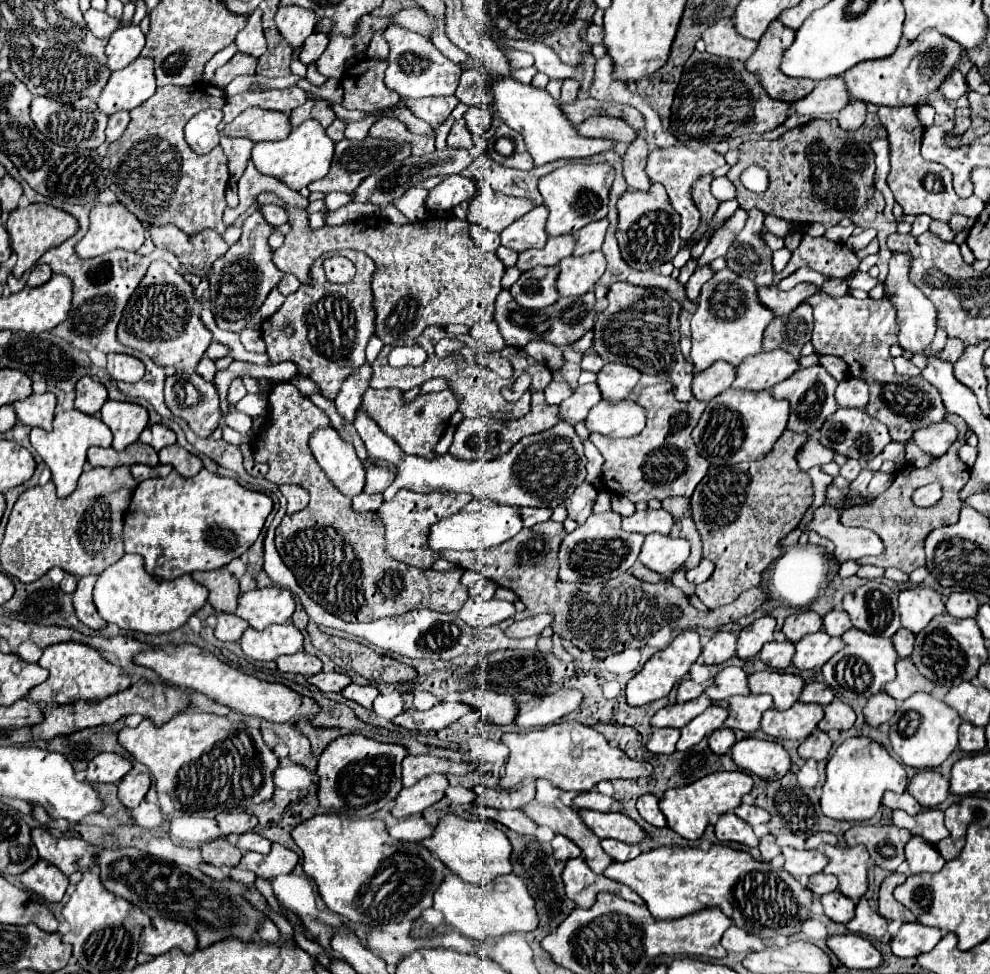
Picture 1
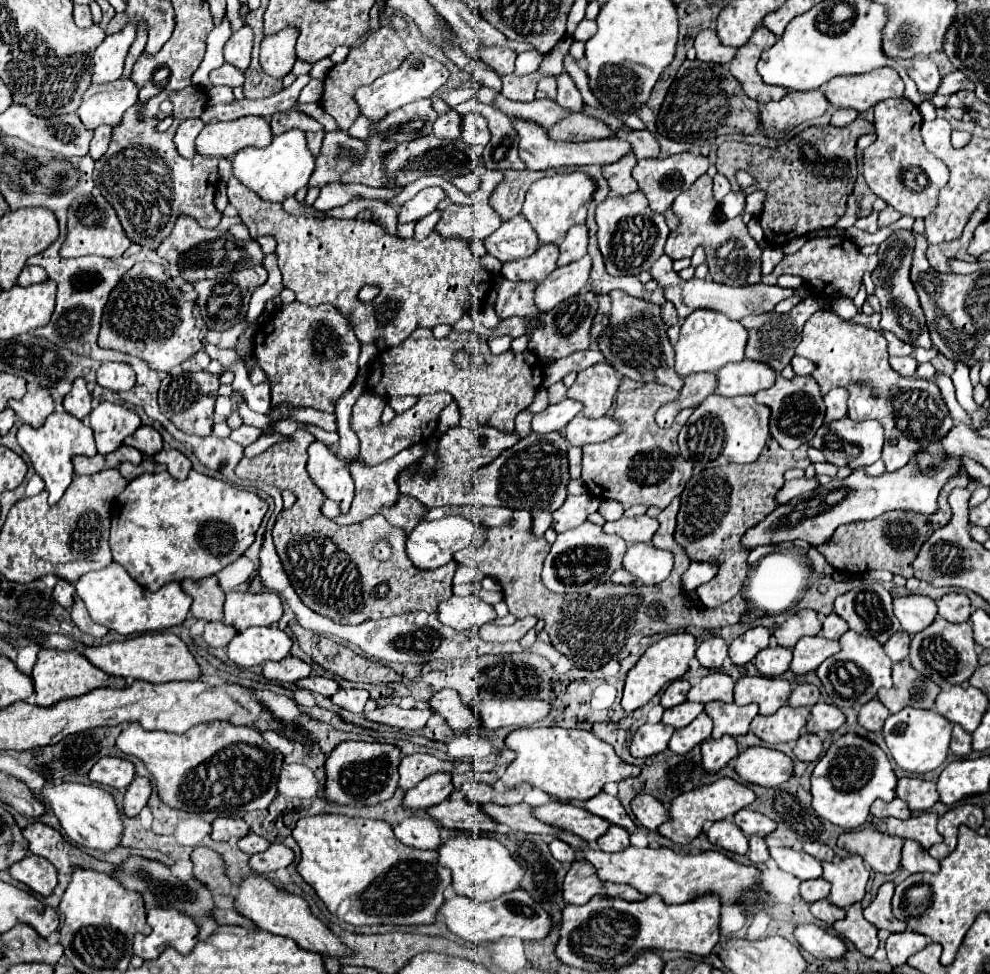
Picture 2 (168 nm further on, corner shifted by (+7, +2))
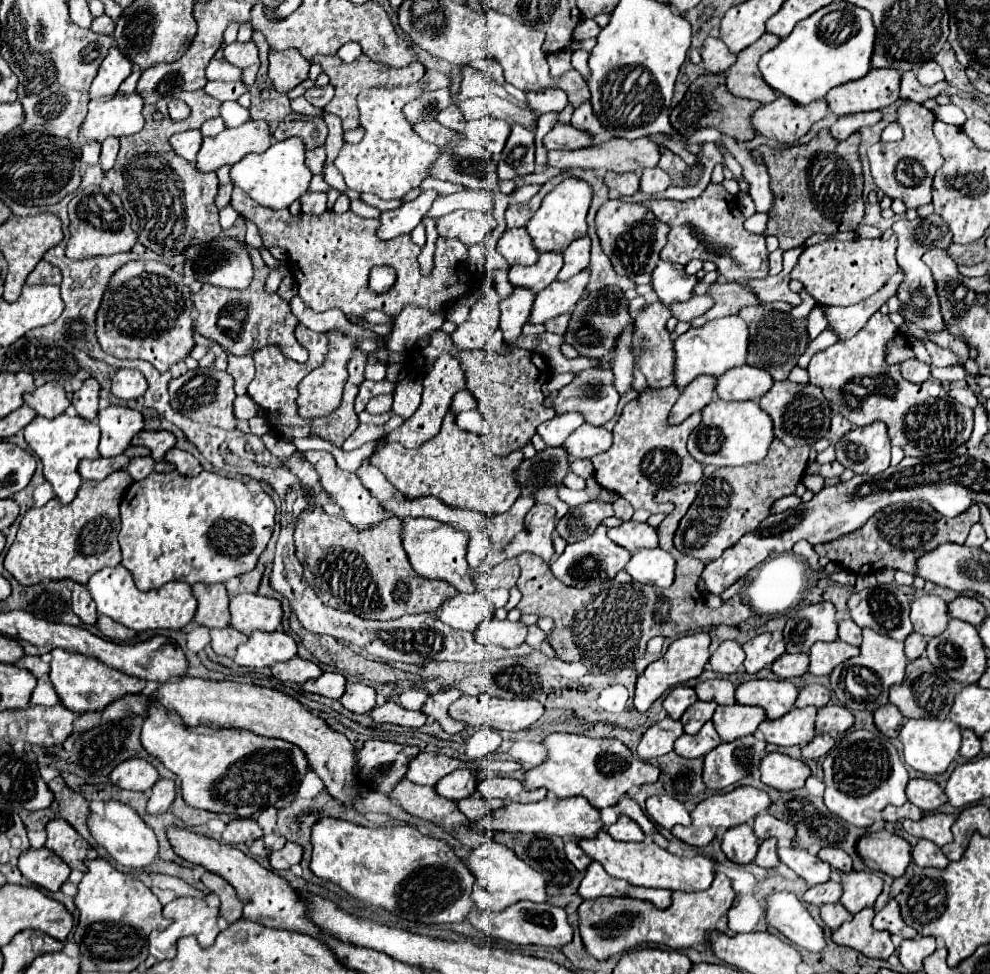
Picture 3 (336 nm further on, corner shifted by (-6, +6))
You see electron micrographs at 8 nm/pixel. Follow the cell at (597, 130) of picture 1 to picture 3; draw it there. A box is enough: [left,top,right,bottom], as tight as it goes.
[542,123,590,151]

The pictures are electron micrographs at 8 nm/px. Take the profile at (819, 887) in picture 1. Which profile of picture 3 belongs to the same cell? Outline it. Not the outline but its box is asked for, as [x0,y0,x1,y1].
[804,881,842,905]

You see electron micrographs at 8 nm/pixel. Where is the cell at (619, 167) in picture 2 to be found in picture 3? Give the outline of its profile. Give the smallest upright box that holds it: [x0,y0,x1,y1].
[604,173,638,195]

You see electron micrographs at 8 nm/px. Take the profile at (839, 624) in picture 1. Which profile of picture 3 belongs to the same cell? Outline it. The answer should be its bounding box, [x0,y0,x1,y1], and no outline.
[838,619,862,647]

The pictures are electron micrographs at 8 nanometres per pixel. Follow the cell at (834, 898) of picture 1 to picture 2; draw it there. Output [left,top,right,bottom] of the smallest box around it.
[811,899,845,925]

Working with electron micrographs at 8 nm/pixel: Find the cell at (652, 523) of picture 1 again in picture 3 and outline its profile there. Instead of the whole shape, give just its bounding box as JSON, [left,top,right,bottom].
[608,521,658,553]

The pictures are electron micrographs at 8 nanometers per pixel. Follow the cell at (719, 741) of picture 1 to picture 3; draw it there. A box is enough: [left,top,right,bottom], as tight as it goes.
[704,735,766,791]

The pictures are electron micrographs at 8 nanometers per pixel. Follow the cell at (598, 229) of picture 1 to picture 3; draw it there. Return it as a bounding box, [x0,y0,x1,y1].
[558,235,590,281]

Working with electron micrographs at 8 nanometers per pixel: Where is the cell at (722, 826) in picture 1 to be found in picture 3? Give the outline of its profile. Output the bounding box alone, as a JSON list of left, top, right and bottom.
[722,825,760,865]

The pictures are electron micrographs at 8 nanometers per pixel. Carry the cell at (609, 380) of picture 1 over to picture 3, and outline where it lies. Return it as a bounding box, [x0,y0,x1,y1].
[552,369,620,427]

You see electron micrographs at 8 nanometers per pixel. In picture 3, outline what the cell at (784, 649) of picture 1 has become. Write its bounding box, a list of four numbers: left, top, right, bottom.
[772,653,808,679]

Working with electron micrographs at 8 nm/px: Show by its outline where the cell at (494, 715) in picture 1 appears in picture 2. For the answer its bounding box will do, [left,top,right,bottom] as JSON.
[431,689,479,731]

